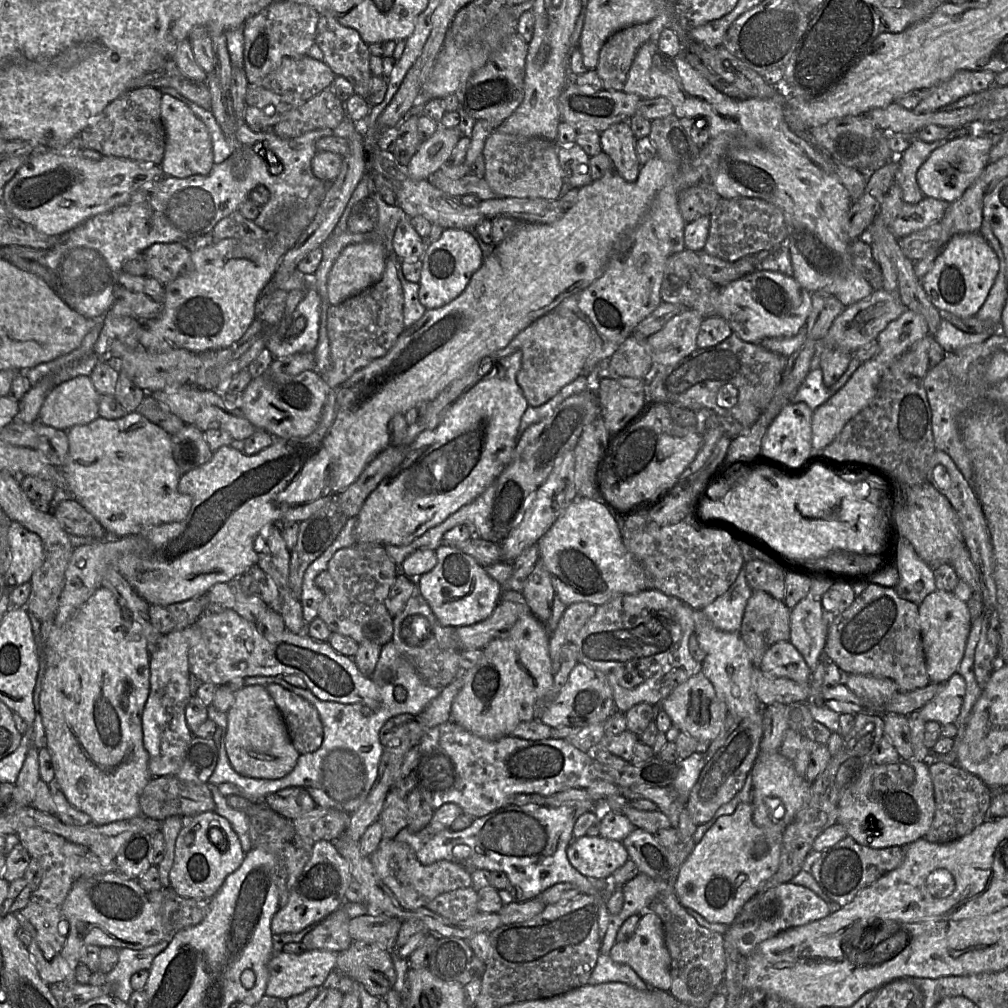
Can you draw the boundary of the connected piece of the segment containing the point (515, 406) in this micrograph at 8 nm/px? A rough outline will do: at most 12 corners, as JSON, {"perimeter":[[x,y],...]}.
{"perimeter":[[520,350],[365,500],[356,543],[404,546],[511,462]]}

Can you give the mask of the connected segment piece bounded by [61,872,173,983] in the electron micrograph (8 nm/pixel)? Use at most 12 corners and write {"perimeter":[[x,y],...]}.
{"perimeter":[[116,872],[76,880],[62,905],[70,967],[89,945],[141,950],[173,935],[161,890]]}

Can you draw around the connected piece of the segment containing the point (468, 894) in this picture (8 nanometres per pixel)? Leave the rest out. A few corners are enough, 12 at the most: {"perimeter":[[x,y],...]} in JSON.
{"perimeter":[[478,891],[440,894],[426,908],[452,922],[479,911]]}

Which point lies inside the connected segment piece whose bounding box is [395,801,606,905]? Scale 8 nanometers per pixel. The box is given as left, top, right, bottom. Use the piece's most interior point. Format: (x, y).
(529, 843)

